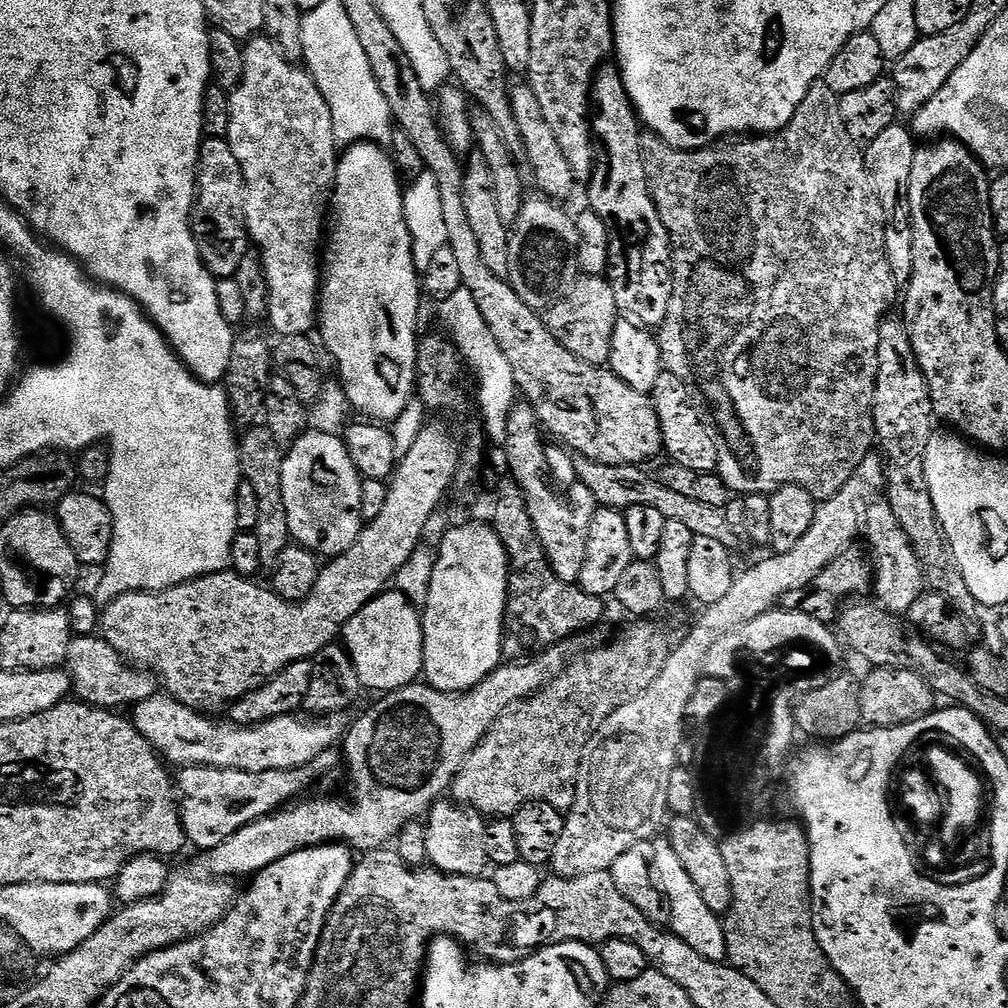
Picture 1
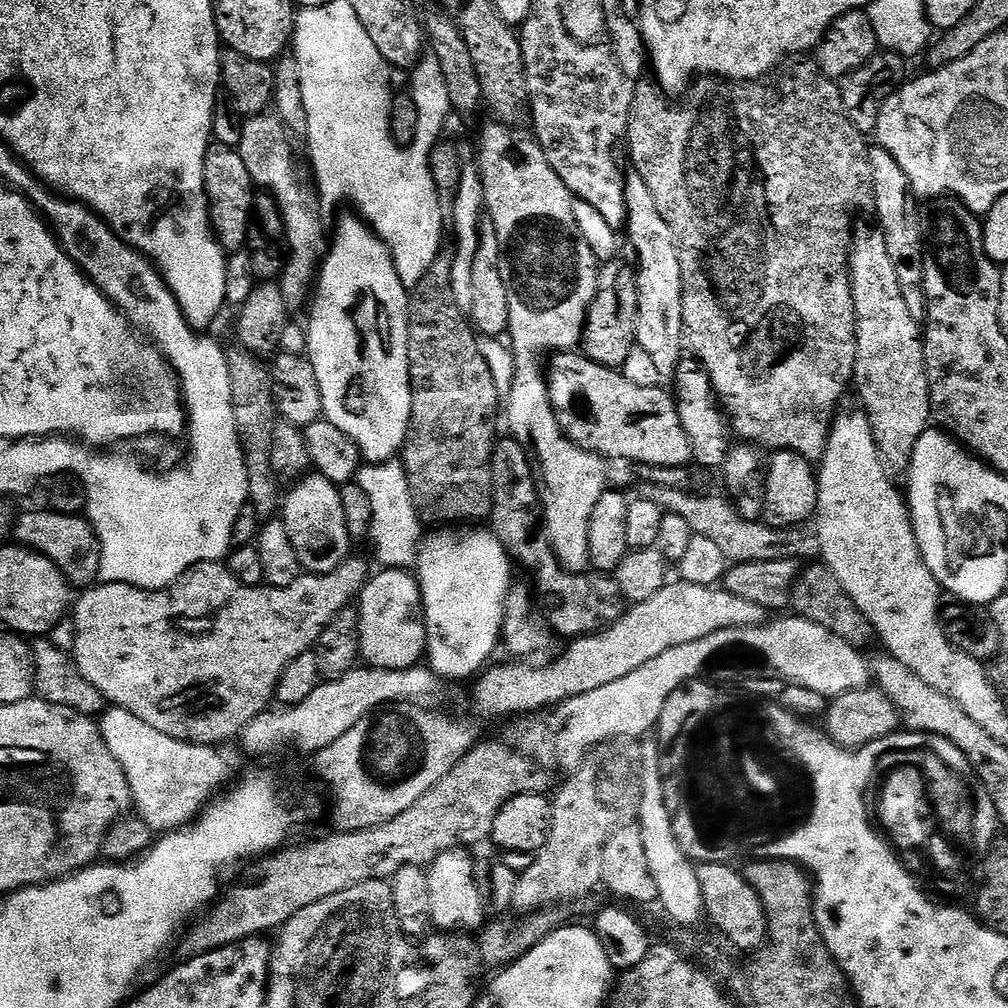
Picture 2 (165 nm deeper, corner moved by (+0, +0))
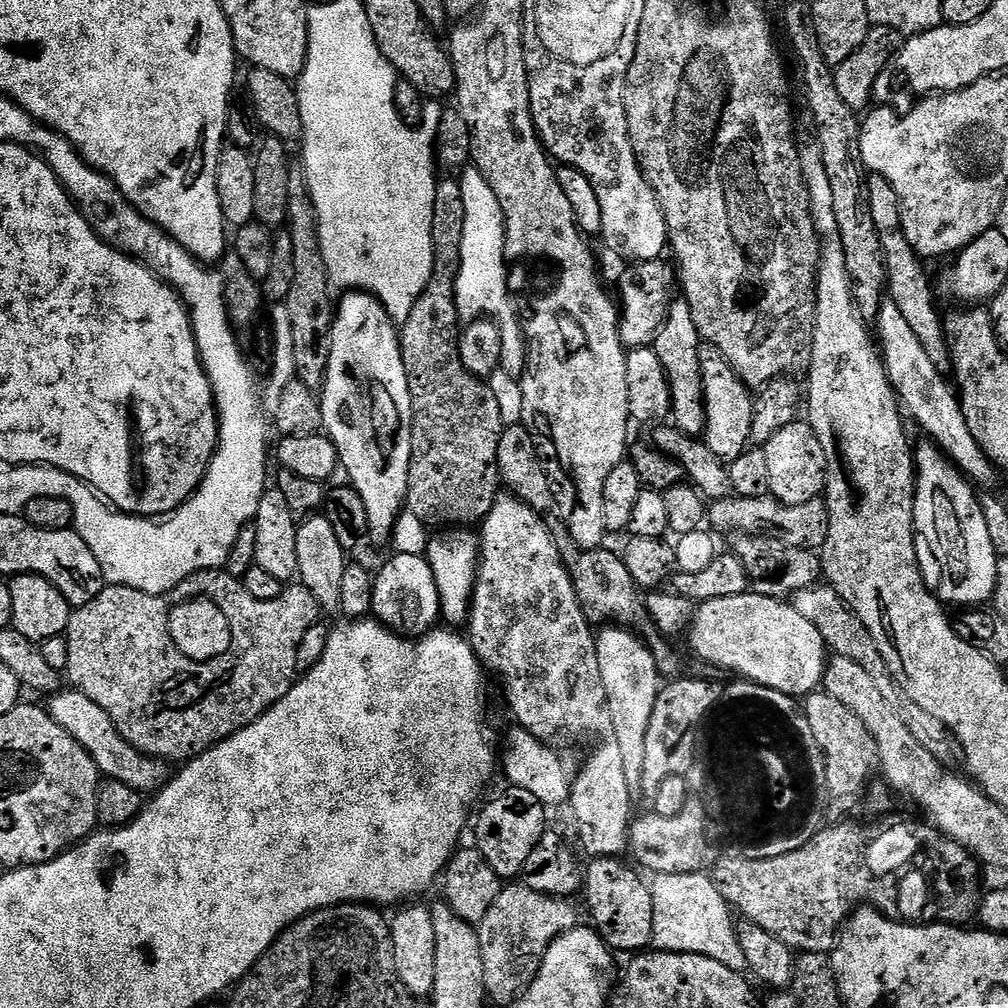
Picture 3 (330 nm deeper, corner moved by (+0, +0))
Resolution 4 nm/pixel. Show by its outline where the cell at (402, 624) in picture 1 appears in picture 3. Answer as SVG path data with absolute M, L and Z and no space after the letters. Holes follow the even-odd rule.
M396 552L374 576L374 602L371 615L399 636L419 638L433 631L441 619L440 598L435 574L423 554Z

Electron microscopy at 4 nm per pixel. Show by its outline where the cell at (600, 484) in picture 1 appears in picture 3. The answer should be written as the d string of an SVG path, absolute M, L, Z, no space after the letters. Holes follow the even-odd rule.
M733 494L711 501L706 508L706 520L709 525L713 524L711 527L717 533L732 532L742 536L784 540L786 546L798 546L811 552L823 549L830 530L828 506L823 499L802 502L802 506L786 506L770 494L762 498L742 498Z

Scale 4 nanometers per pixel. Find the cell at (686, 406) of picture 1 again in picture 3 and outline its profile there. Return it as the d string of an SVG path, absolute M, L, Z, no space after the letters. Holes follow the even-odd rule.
M701 343L698 362L702 372L706 418L702 439L706 446L710 446L710 454L714 454L714 458L731 462L743 452L747 452L750 447L751 410L754 396L736 377L730 362L726 362L724 355L714 345Z

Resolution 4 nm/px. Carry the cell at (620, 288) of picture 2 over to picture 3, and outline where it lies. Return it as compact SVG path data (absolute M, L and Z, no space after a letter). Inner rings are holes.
M667 259L658 260L638 260L627 265L628 268L620 276L620 300L618 296L618 315L620 317L620 341L625 349L650 348L656 343L656 335L661 325L664 324L665 317L668 316L668 307L672 304L675 289L678 284L678 276L671 263L667 264Z

